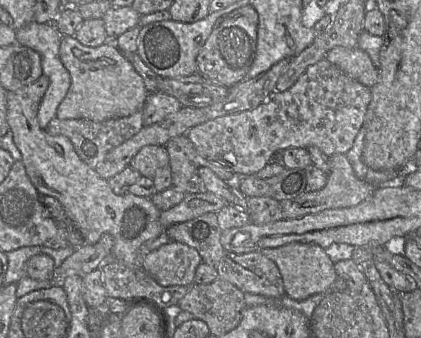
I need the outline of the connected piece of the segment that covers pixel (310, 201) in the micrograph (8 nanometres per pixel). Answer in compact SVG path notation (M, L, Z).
M336 153L329 156L329 164L328 181L322 189L304 193L293 199L280 201L284 218L295 219L328 209L352 207L367 200L378 187L358 178L345 154Z

